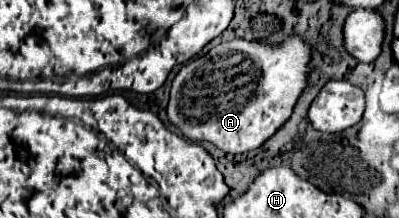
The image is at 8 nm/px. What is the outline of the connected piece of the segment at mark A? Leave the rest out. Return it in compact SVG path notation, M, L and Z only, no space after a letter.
M296 33L276 45L234 39L188 61L170 87L168 119L190 141L208 141L226 153L246 153L268 141L292 115L310 77L312 47Z

